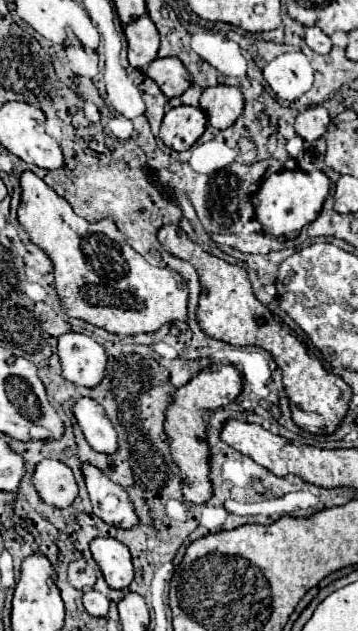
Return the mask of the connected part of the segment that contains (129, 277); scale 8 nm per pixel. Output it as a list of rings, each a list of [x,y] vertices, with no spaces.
[[[25,171],[19,179],[21,183],[21,203],[17,209],[17,219],[27,231],[29,239],[41,247],[47,257],[53,261],[55,289],[57,297],[69,317],[83,319],[91,325],[97,325],[109,333],[117,335],[137,335],[145,331],[157,331],[165,323],[187,321],[187,287],[179,273],[163,267],[155,267],[147,263],[119,233],[117,225],[111,219],[101,219],[97,223],[89,223],[77,213],[73,213],[71,205],[59,197],[43,179],[35,173]]]

